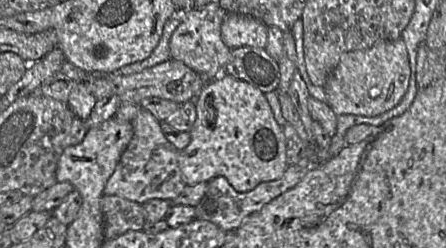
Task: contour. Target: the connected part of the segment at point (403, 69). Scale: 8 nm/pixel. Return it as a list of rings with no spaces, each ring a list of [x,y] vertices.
[[[399,37],[394,41],[379,41],[371,48],[354,50],[344,53],[337,66],[328,76],[323,85],[327,104],[336,116],[352,114],[366,117],[376,117],[395,107],[402,99],[409,84],[411,69],[405,42]]]

